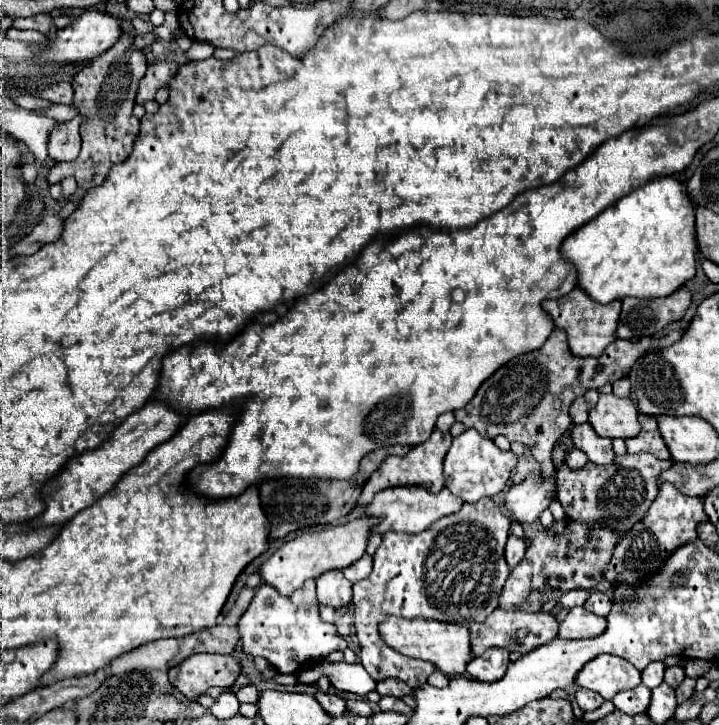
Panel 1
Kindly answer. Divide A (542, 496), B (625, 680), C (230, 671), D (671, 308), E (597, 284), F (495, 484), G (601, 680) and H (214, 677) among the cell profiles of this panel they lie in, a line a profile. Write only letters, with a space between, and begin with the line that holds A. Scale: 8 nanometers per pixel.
A
B G
C H
D
E
F

